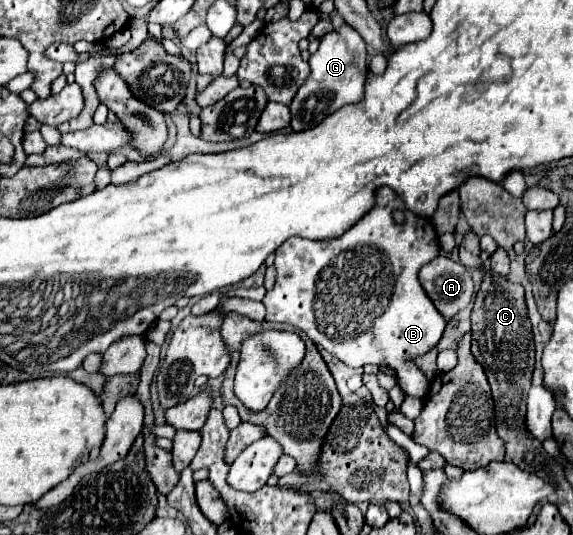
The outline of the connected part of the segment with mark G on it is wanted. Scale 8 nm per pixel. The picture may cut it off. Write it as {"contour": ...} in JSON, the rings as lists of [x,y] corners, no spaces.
{"contour":[[[344,22],[338,30],[322,36],[320,48],[316,54],[310,56],[312,74],[308,76],[306,84],[294,96],[290,110],[292,110],[292,130],[308,130],[318,126],[326,116],[342,108],[344,104],[356,104],[364,98],[364,84],[366,84],[366,70],[368,70],[368,52],[366,42],[354,26]]]}

